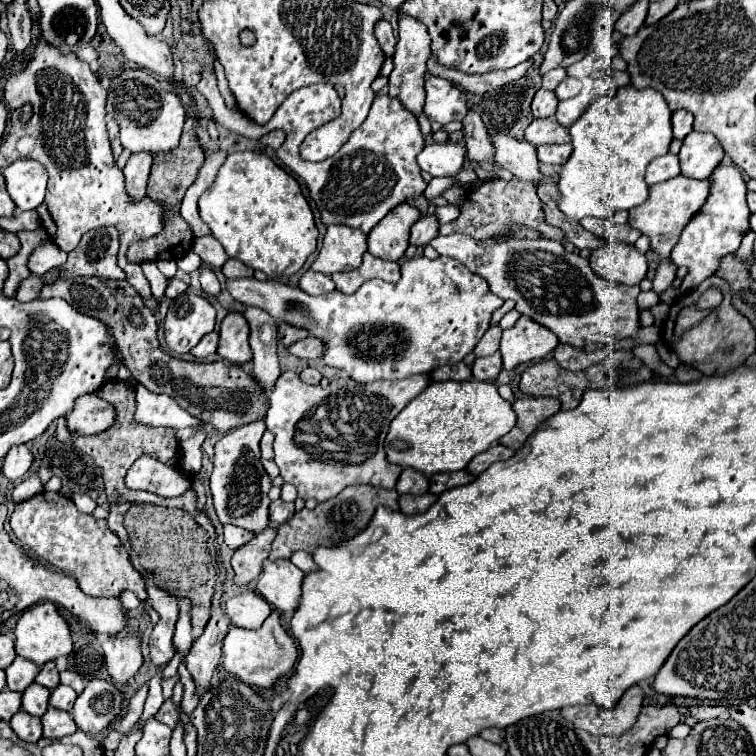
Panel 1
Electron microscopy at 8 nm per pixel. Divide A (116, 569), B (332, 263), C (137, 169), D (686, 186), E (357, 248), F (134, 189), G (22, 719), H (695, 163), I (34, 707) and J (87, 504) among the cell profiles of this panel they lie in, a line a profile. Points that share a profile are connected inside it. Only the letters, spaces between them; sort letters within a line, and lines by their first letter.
A
B E
C F
D
G
H
I
J

